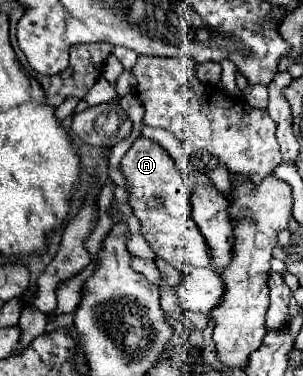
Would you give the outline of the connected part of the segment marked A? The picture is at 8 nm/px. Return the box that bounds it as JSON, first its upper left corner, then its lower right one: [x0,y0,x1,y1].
[121,136,217,272]

